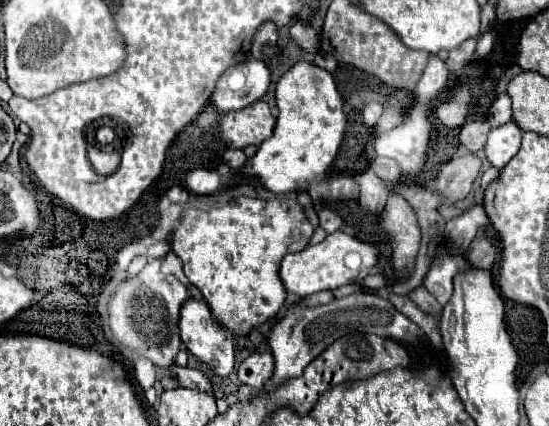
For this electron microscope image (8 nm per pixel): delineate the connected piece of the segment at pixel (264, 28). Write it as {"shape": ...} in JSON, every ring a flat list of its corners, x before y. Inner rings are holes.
{"shape":[[266,20,266,22,258,28,258,32,256,32,256,36,254,36,252,56,258,58,258,60,262,60,262,54,260,54,262,46,264,46,264,44,276,44,276,38,278,38,278,28,276,28,276,24,274,24,272,20]]}

